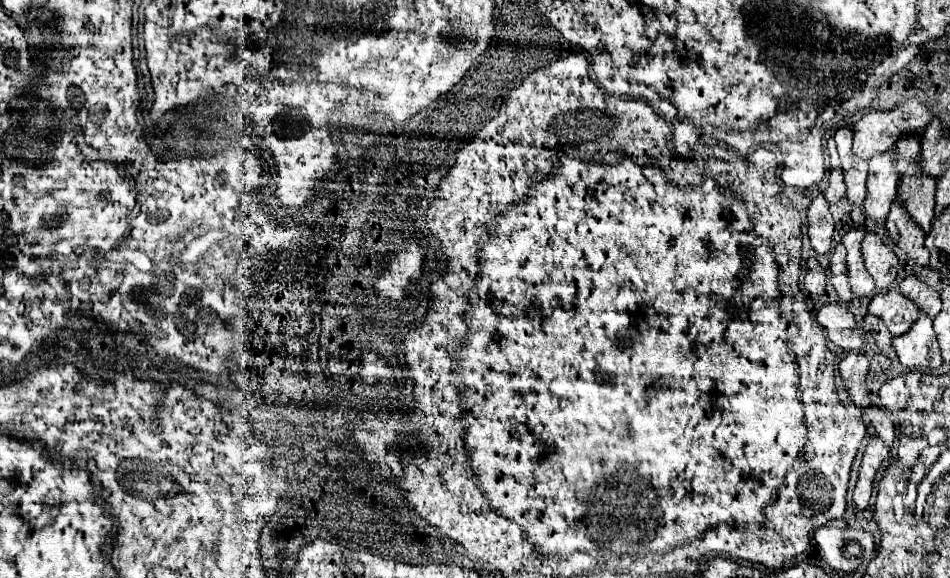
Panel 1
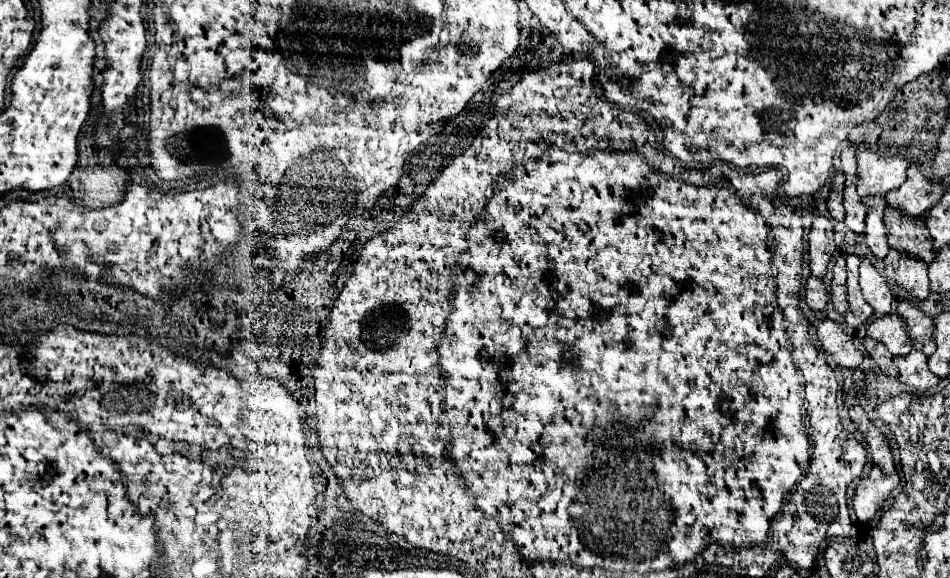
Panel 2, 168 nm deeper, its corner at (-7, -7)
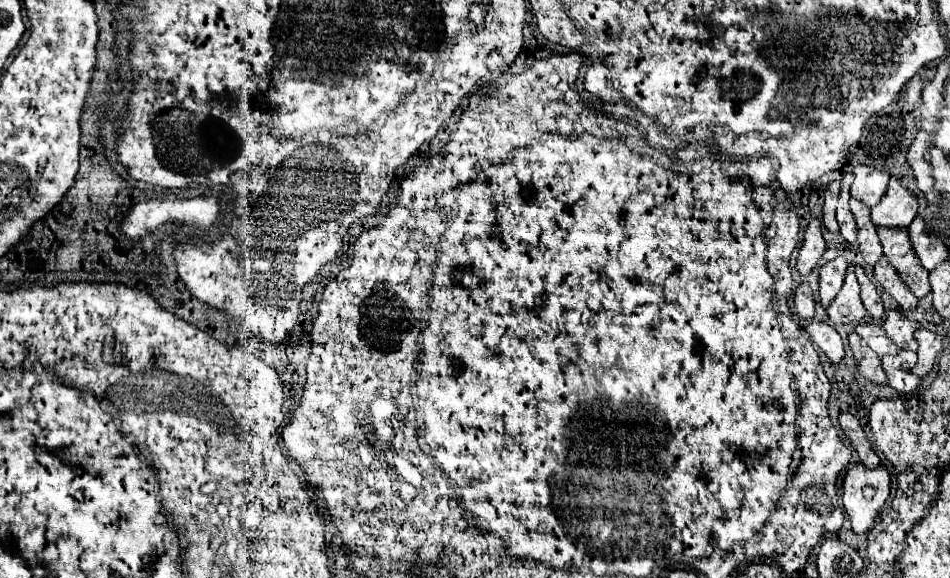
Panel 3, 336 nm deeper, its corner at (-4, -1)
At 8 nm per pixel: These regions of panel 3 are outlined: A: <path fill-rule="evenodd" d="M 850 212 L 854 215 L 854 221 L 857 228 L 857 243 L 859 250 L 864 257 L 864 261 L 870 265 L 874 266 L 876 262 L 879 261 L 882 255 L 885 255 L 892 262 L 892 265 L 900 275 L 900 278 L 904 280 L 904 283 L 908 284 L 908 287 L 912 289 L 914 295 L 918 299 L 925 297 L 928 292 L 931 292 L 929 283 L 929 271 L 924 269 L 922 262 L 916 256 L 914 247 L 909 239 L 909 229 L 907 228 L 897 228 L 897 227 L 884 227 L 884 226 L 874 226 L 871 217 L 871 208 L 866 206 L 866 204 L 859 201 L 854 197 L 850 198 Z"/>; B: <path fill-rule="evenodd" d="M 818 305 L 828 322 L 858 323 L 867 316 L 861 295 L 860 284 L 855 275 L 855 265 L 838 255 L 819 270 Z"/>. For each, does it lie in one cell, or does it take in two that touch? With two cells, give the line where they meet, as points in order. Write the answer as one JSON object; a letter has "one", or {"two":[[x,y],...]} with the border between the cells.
{"A":{"two":[[877,226],[876,233],[883,254]]},"B":{"two":[[847,263],[843,283],[825,312]]}}

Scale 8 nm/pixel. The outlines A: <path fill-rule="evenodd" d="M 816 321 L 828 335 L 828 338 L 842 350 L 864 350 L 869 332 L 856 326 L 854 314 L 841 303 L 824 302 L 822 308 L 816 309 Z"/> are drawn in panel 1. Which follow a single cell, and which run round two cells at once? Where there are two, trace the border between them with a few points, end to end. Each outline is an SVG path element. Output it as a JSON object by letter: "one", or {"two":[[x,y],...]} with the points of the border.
{"A":"one"}

